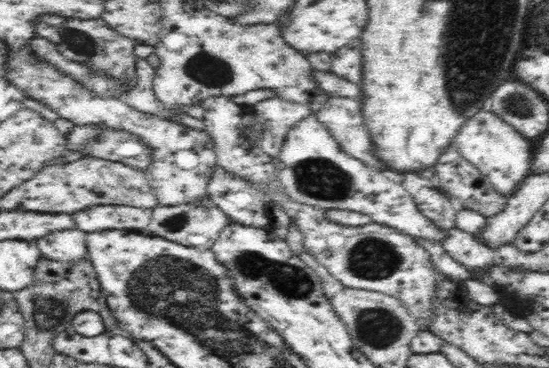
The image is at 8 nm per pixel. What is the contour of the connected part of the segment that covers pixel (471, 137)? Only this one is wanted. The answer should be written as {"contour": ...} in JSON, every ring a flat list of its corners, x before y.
{"contour":[[480,110,466,120,451,141,451,147,484,175,498,193,515,192,531,172,532,145,514,127,492,111]]}

